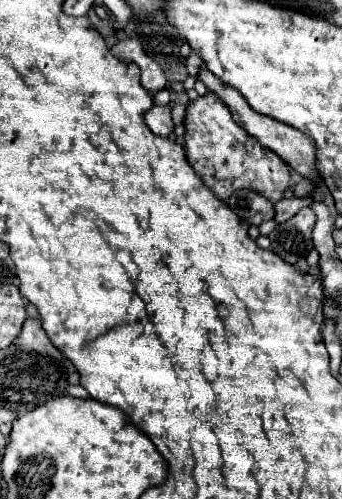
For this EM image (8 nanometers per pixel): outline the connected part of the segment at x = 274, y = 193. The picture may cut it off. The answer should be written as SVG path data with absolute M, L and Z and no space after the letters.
M207 92L195 102L189 102L185 130L185 150L189 164L205 182L205 186L211 188L221 200L227 200L229 194L239 188L251 188L273 202L283 198L291 180L289 166L275 152L263 148L251 134L237 126L229 108L217 98L217 94Z

